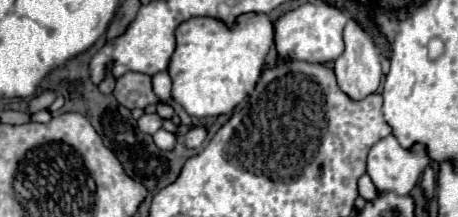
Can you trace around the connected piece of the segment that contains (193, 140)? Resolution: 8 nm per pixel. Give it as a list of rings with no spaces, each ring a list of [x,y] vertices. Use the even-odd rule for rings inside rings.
[[[195,127],[195,129],[191,129],[191,131],[185,135],[185,145],[187,145],[189,149],[197,149],[197,147],[201,147],[201,143],[205,141],[205,135],[207,135],[207,131],[205,131],[203,127]]]

